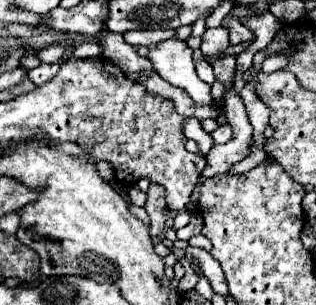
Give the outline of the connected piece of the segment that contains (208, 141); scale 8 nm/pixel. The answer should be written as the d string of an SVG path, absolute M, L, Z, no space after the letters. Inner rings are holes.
M186 117L184 119L184 135L188 139L194 139L200 145L202 155L206 155L210 151L210 147L214 145L212 137L202 129L202 125L200 125L200 121L196 117Z

